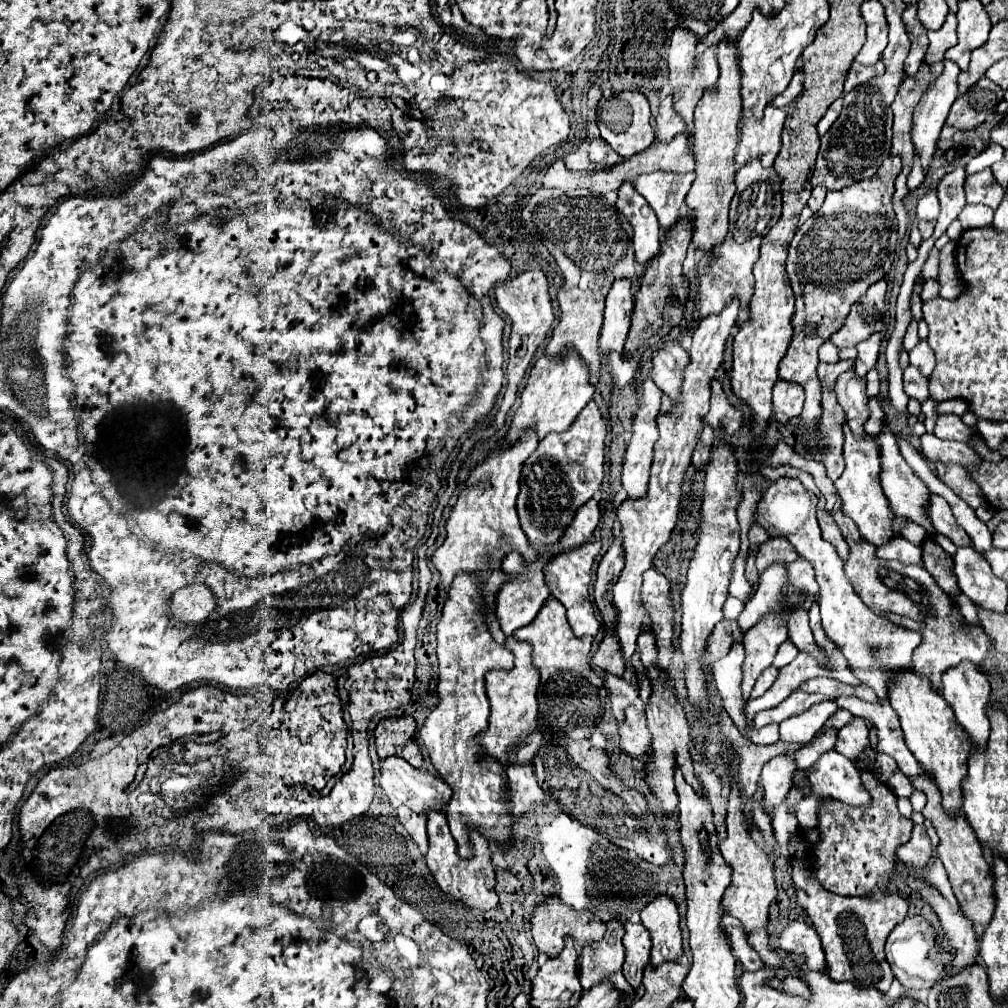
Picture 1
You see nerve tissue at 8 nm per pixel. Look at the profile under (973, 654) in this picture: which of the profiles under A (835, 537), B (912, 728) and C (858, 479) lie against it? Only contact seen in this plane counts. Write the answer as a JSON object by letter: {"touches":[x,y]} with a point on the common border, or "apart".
{"A":{"touches":[841,534]},"B":{"touches":[927,680]},"C":{"touches":[857,528]}}

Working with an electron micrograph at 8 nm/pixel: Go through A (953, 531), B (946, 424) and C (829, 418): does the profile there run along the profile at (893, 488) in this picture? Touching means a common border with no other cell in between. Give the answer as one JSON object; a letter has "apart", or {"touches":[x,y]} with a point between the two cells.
{"A":{"touches":[927,517]},"B":"apart","C":"apart"}

